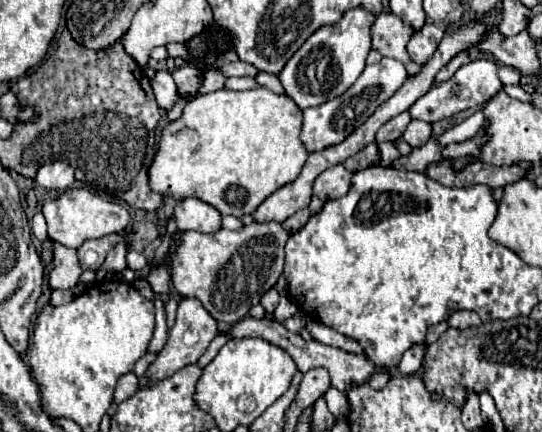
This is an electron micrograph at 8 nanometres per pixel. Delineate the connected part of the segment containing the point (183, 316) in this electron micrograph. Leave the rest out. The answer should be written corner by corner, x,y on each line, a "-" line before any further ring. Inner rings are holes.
183,298
177,308
175,326
169,332
169,340
167,340
165,348
159,352
157,360
149,366
145,376
139,378
139,386
145,384
145,380
163,380
165,376
171,376
173,372
177,372
179,368
183,368
187,364
197,364
197,360
201,358
201,354
207,350
207,346
211,344
211,340
217,334
219,334
219,324
213,316
209,316
209,312
203,308
203,304
193,298

